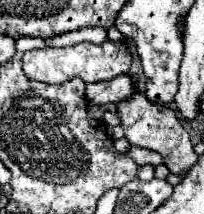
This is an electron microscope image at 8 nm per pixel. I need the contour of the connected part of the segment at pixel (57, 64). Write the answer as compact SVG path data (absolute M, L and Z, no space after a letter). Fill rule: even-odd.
M81 42L77 46L69 48L43 48L43 50L31 50L23 54L23 72L33 78L41 80L47 84L65 84L71 78L81 78L85 84L89 82L101 82L101 80L111 80L119 74L127 74L131 66L131 54L125 44L121 42L103 42L101 46Z

